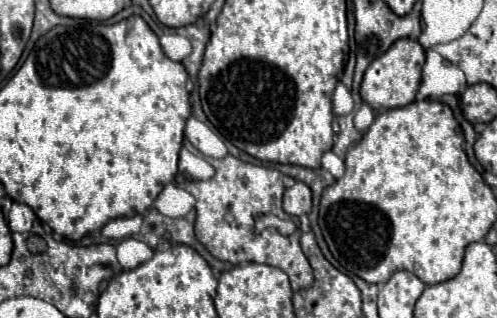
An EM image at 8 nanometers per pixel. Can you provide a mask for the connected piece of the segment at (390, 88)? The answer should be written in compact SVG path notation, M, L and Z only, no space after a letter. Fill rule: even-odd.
M401 38L397 40L383 56L375 58L369 68L365 70L363 82L361 82L361 100L371 106L373 110L381 108L401 108L415 100L415 94L421 84L421 70L425 64L425 50L417 40Z

